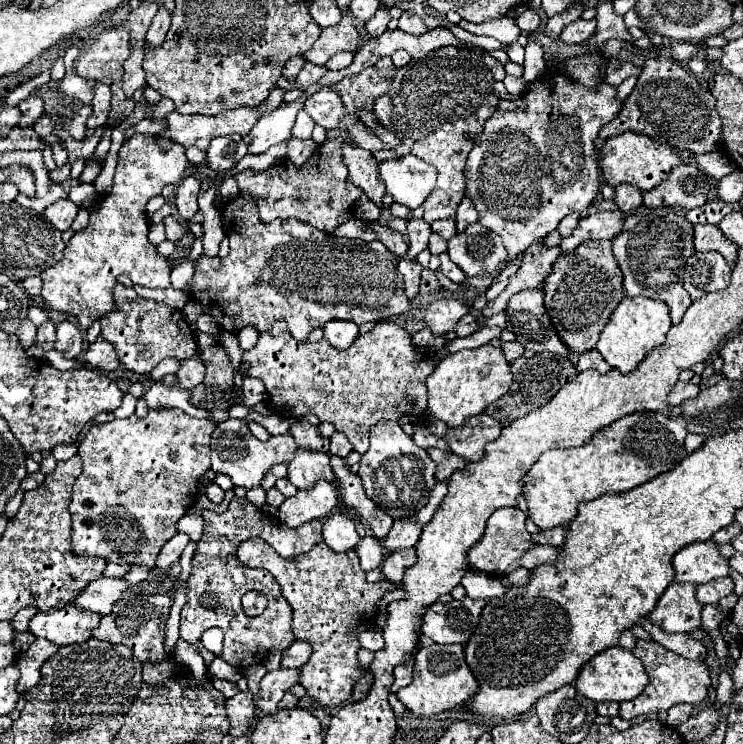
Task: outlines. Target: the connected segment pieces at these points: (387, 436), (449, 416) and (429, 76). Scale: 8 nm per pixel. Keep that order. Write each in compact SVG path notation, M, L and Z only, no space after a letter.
M380 421L370 429L370 447L360 459L358 475L366 495L394 519L414 517L428 503L430 491L436 485L434 461L392 421Z
M494 345L450 353L426 379L428 411L436 419L444 421L448 427L462 427L468 417L480 415L490 403L500 399L508 391L510 381L510 365L506 363L504 353Z
M442 47L434 51L434 55L428 55L418 61L410 61L408 65L400 67L396 71L390 91L380 95L380 99L376 99L374 103L374 115L384 125L384 129L392 131L406 147L410 147L412 155L434 165L438 171L436 187L432 195L428 195L428 199L422 203L424 219L428 223L456 215L456 207L464 197L464 163L472 149L474 135L484 129L484 123L498 109L498 95L492 91L492 83L494 77L490 69L482 63L480 53L476 53L474 49L470 51L470 49Z

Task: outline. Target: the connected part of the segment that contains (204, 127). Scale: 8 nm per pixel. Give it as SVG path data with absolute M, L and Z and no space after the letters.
M276 87L276 89L268 95L268 99L266 99L264 103L260 103L258 107L248 107L248 105L244 105L244 107L238 107L238 109L222 111L222 113L214 115L214 117L208 117L208 115L180 115L180 113L172 111L172 113L166 117L166 119L168 119L168 131L162 133L162 135L158 135L158 139L164 139L164 143L166 143L166 141L176 141L176 143L180 143L180 145L184 145L184 147L196 145L198 149L206 151L208 145L210 145L210 141L212 141L214 137L232 135L232 133L248 135L248 131L252 131L252 125L256 123L256 119L260 119L260 115L272 113L276 107L284 105L284 93L286 93L286 89Z

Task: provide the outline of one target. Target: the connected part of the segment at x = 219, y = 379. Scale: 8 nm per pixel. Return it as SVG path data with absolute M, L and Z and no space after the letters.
M214 345L214 347L208 347L208 349L200 351L200 359L206 363L204 383L210 389L224 391L224 389L234 385L232 365L230 365L230 359L228 359L226 351L222 349L222 345Z

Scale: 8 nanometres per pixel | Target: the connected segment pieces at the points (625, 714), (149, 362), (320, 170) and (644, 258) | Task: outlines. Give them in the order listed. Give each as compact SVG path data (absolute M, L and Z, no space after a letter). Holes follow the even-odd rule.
M638 639L636 647L632 649L632 653L642 661L642 665L646 667L646 673L650 677L646 689L632 701L622 701L620 703L620 717L622 719L634 719L640 715L650 715L650 713L658 713L662 709L670 709L672 705L678 703L702 703L708 697L708 689L710 689L710 669L704 661L690 661L686 657L680 657L674 651L664 649L662 645L654 643L654 641L644 641Z
M120 283L114 287L114 307L114 311L100 319L102 337L116 347L118 359L126 369L146 375L166 357L186 359L196 355L196 339L182 311L172 309L164 303L142 299L134 293L132 287L124 287Z
M328 131L328 141L316 149L316 153L298 169L290 161L280 161L264 171L246 169L234 179L240 193L252 195L264 223L274 219L298 219L310 223L320 231L334 231L340 225L344 211L352 209L352 203L362 195L362 189L348 183L348 169L342 163L340 143L348 141L342 131Z
M674 213L666 217L656 217L652 221L644 221L636 225L628 233L620 233L614 243L614 257L618 261L618 267L624 275L624 289L632 295L650 295L652 299L660 299L670 307L670 319L672 323L680 323L682 315L686 313L688 305L692 303L690 295L682 287L682 265L686 259L694 253L694 231L692 223L684 217L678 217ZM648 279L650 289L648 289Z

